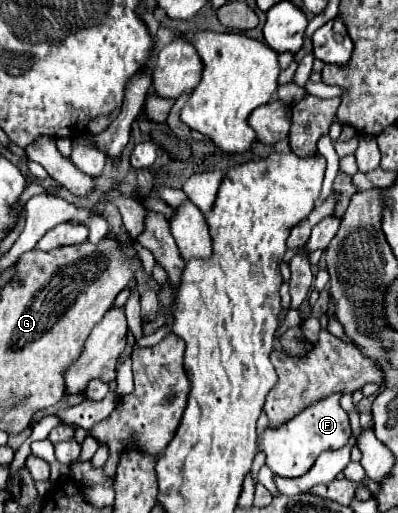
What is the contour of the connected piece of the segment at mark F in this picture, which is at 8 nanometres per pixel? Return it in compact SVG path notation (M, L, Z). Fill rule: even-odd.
M330 395L324 401L306 407L302 413L278 429L266 429L260 449L266 453L266 465L274 475L300 477L314 465L322 451L344 447L350 441L350 435L350 419L348 413L340 407L340 395Z

